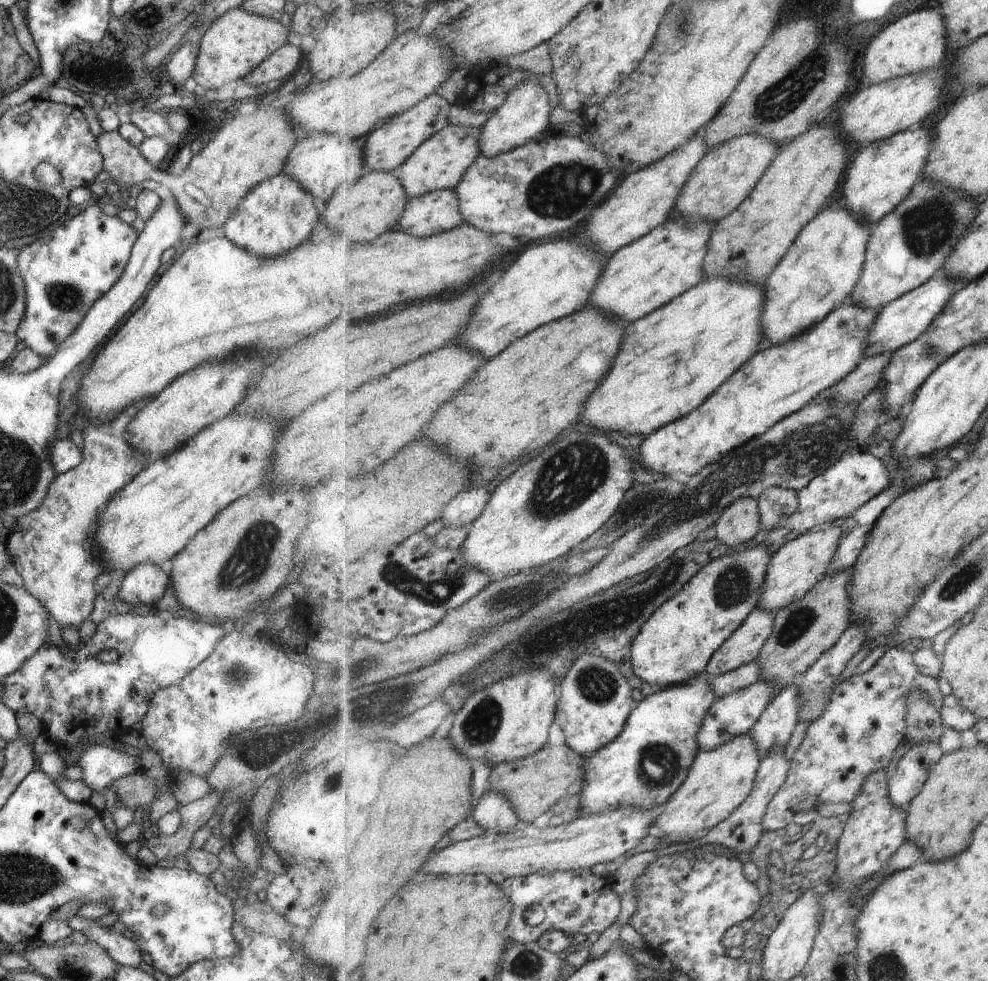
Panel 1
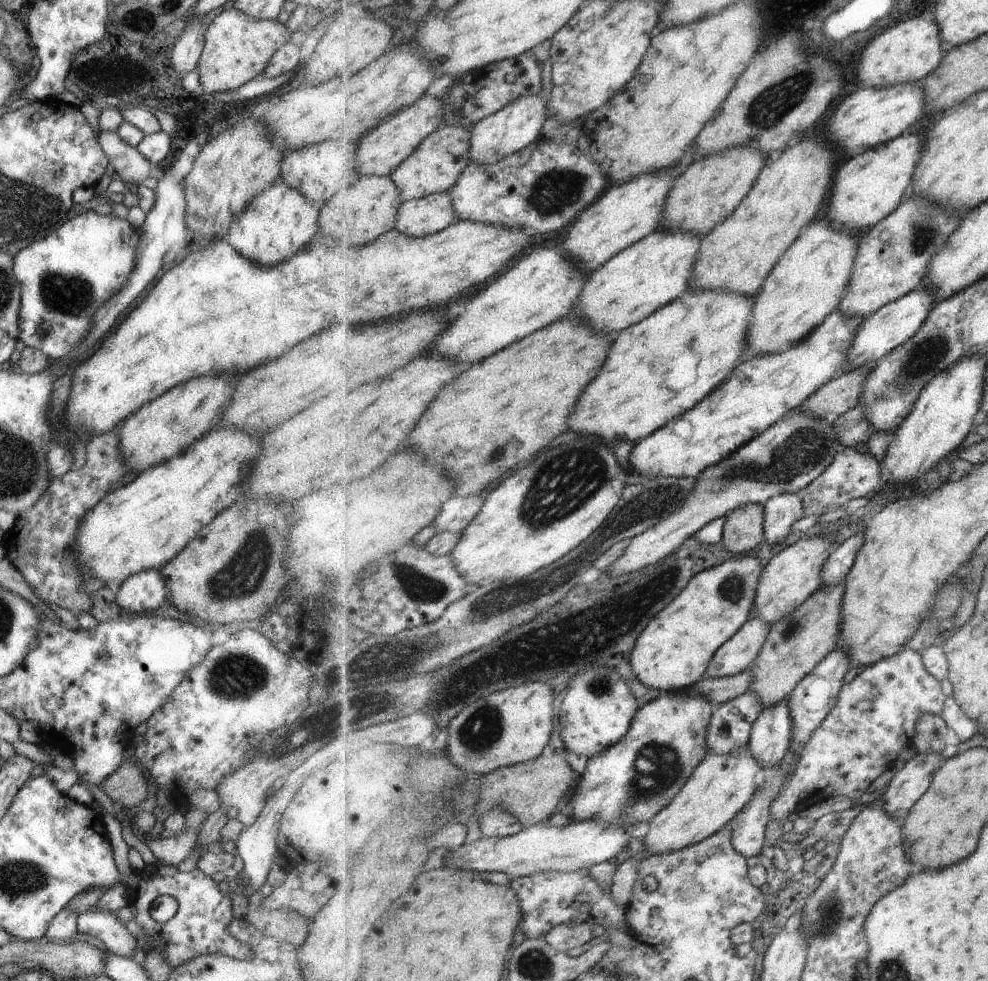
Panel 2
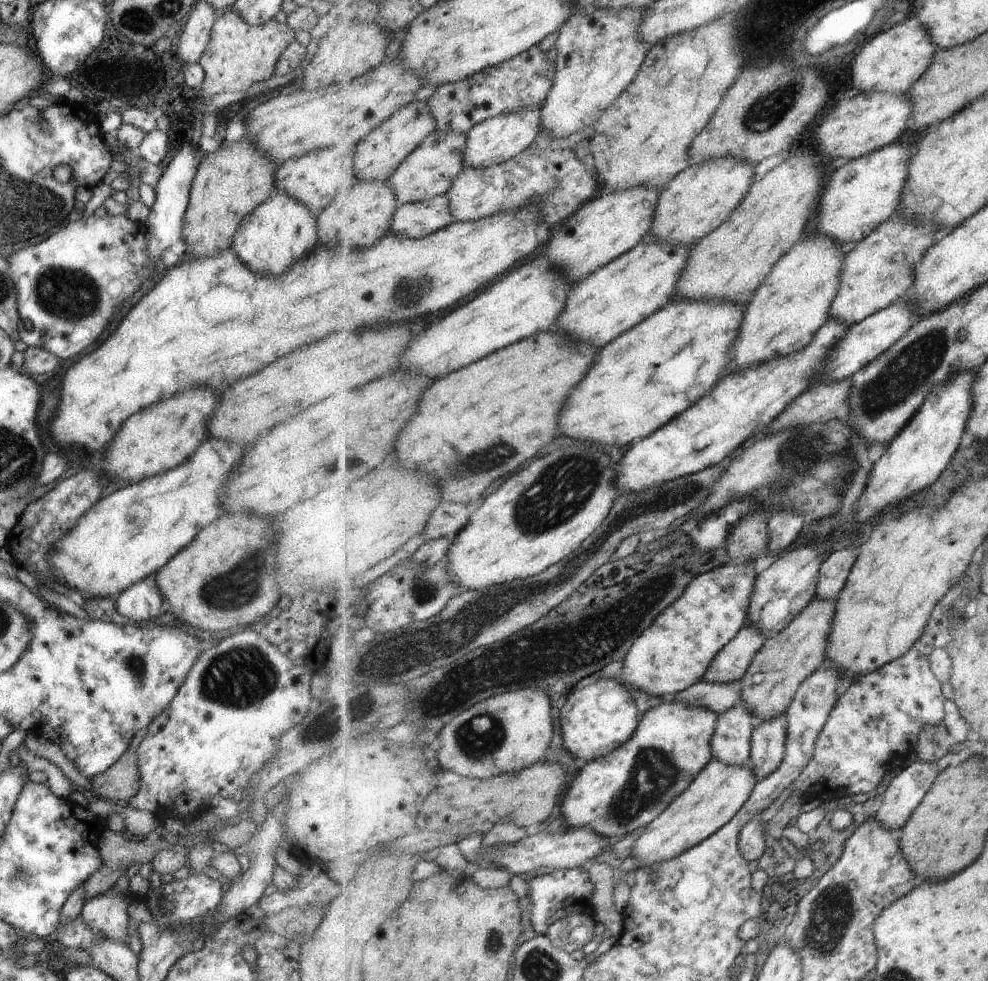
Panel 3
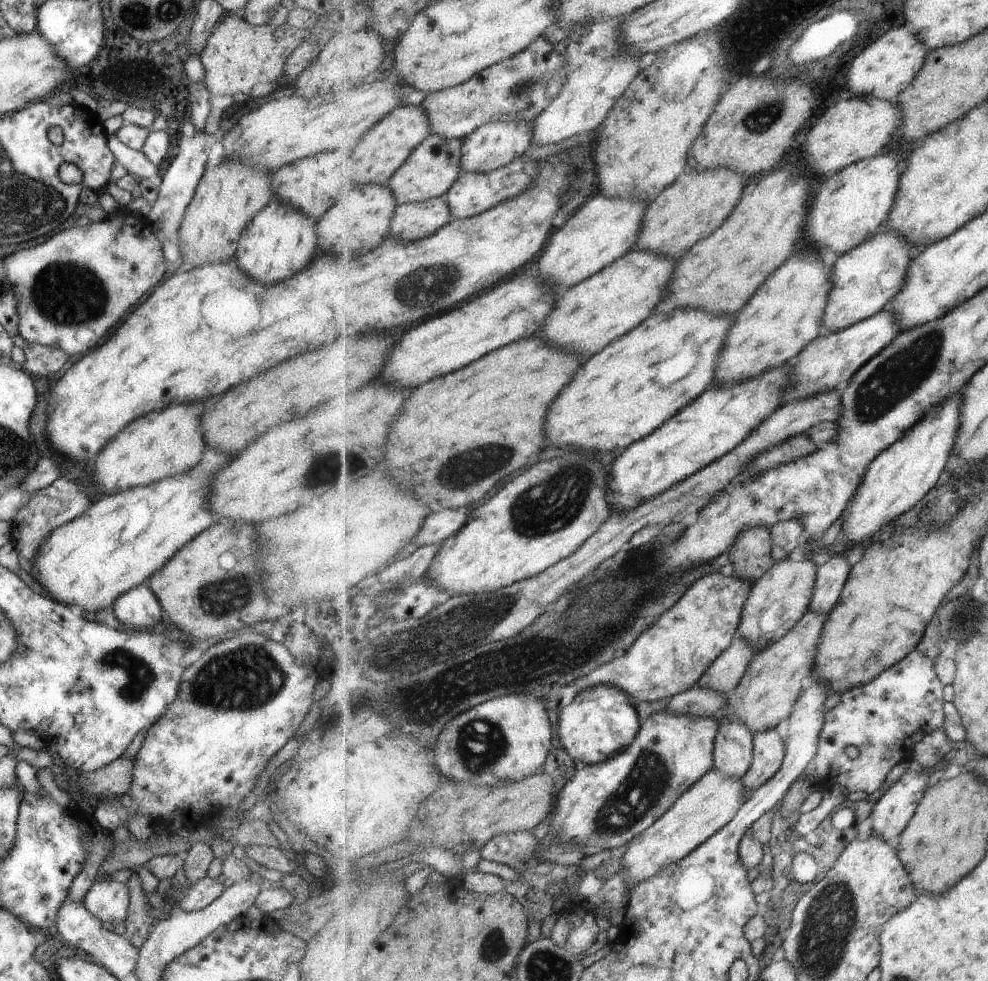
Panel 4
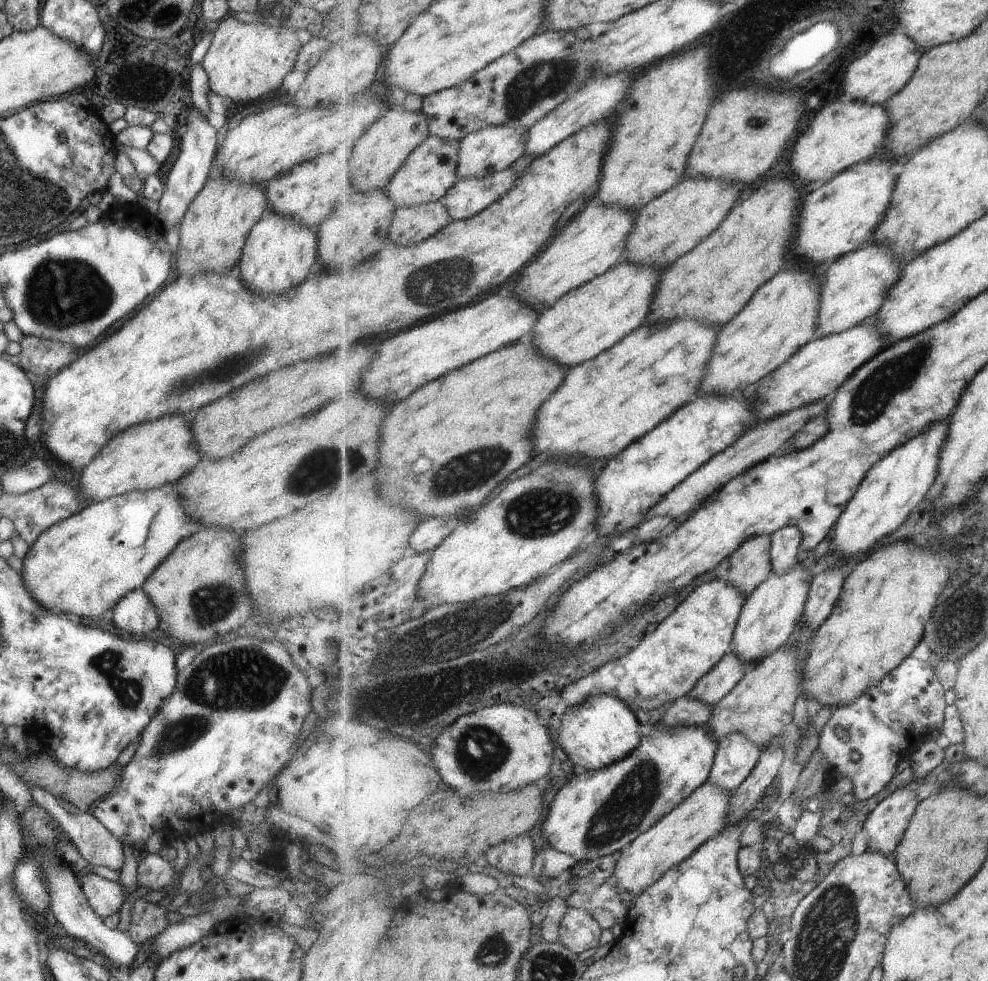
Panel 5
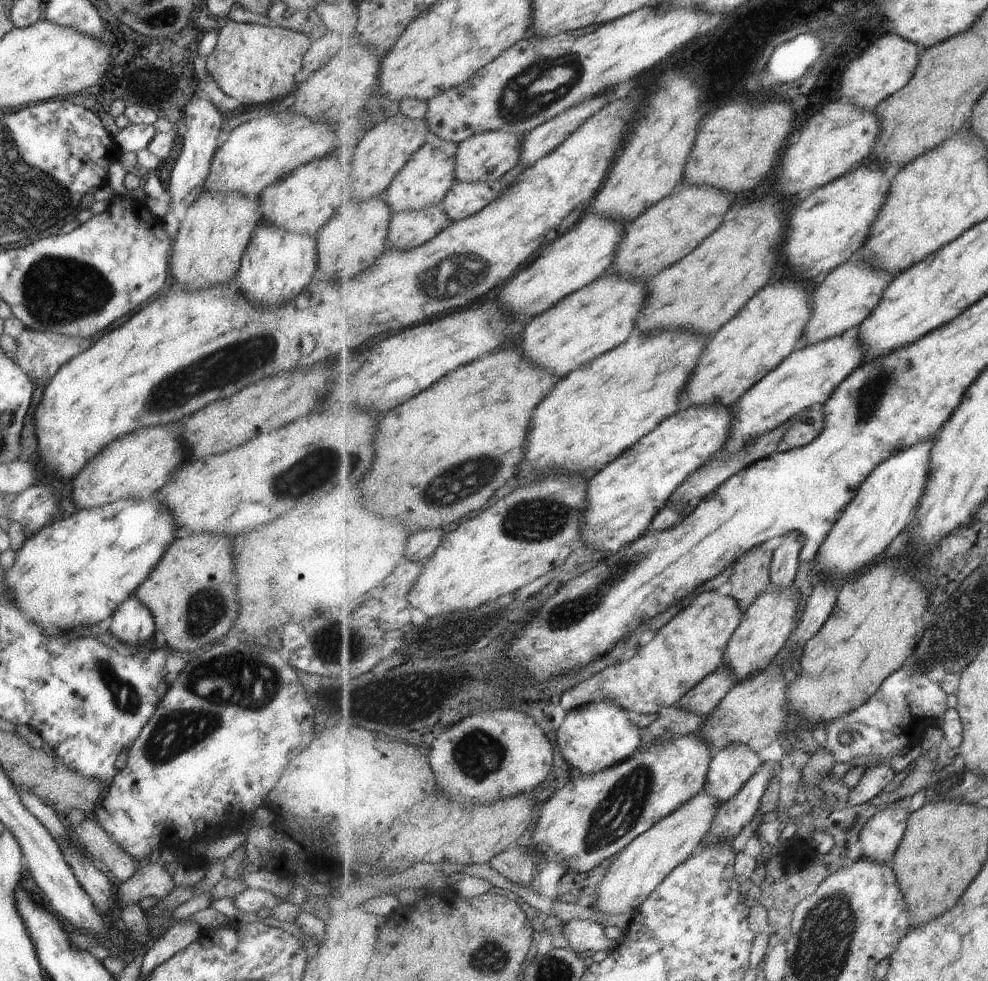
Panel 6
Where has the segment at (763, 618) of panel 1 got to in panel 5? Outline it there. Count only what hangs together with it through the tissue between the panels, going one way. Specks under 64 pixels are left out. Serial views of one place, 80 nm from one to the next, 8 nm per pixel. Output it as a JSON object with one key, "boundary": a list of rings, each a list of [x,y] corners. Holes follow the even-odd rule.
{"boundary":[[[729,652],[713,671],[699,680],[688,697],[714,708],[743,680],[746,671],[745,662],[736,654]]]}

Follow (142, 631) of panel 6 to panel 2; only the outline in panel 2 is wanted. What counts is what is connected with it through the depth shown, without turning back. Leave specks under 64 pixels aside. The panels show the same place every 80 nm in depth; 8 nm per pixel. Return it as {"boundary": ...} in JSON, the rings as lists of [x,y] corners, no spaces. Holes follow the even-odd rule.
{"boundary":[[[158,569],[142,570],[128,576],[119,586],[115,604],[129,614],[157,613],[167,598],[165,583]]]}

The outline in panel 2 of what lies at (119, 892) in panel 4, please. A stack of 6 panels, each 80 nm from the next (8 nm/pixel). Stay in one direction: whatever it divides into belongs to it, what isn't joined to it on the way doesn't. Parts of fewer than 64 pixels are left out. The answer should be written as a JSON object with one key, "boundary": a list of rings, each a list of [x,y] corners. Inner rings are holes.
{"boundary":[[[105,909],[83,911],[77,915],[76,932],[89,934],[90,942],[114,955],[131,957],[135,938],[125,929],[125,923],[119,921],[116,912]]]}

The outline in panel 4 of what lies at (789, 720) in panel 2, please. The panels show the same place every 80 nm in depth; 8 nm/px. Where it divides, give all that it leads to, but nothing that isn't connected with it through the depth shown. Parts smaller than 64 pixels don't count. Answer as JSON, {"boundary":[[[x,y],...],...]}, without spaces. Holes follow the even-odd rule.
{"boundary":[[[775,729],[755,734],[754,743],[752,767],[742,778],[747,790],[744,794],[745,801],[752,797],[751,793],[754,790],[761,788],[761,785],[771,780],[771,777],[781,770],[787,754],[787,748]]]}

